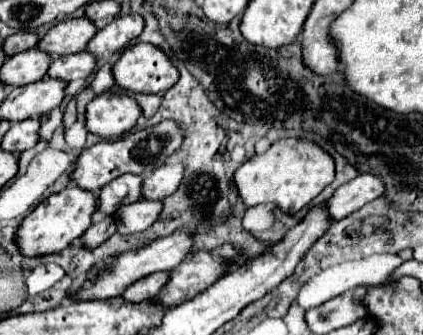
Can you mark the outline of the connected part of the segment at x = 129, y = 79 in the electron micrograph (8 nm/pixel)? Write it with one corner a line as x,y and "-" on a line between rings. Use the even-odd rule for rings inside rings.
134,44
112,66
116,86
136,94
160,94
178,80
170,58
152,44

